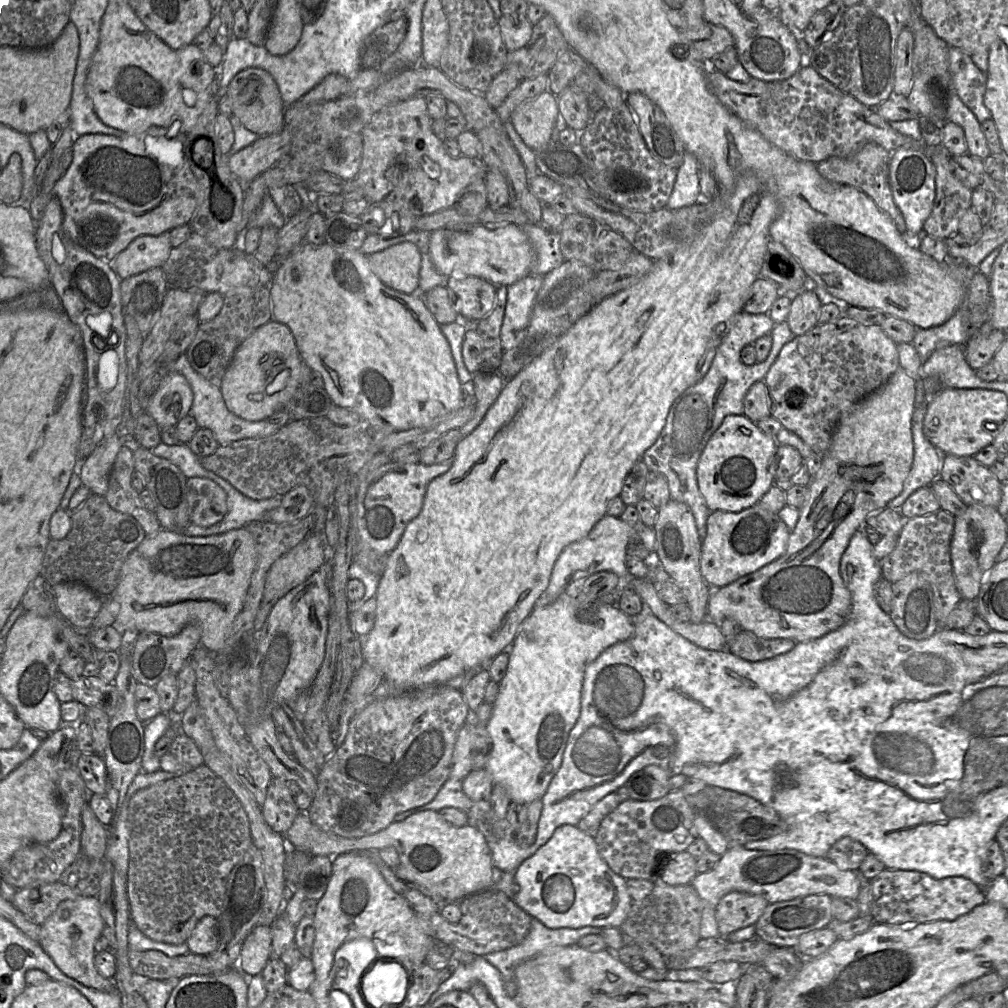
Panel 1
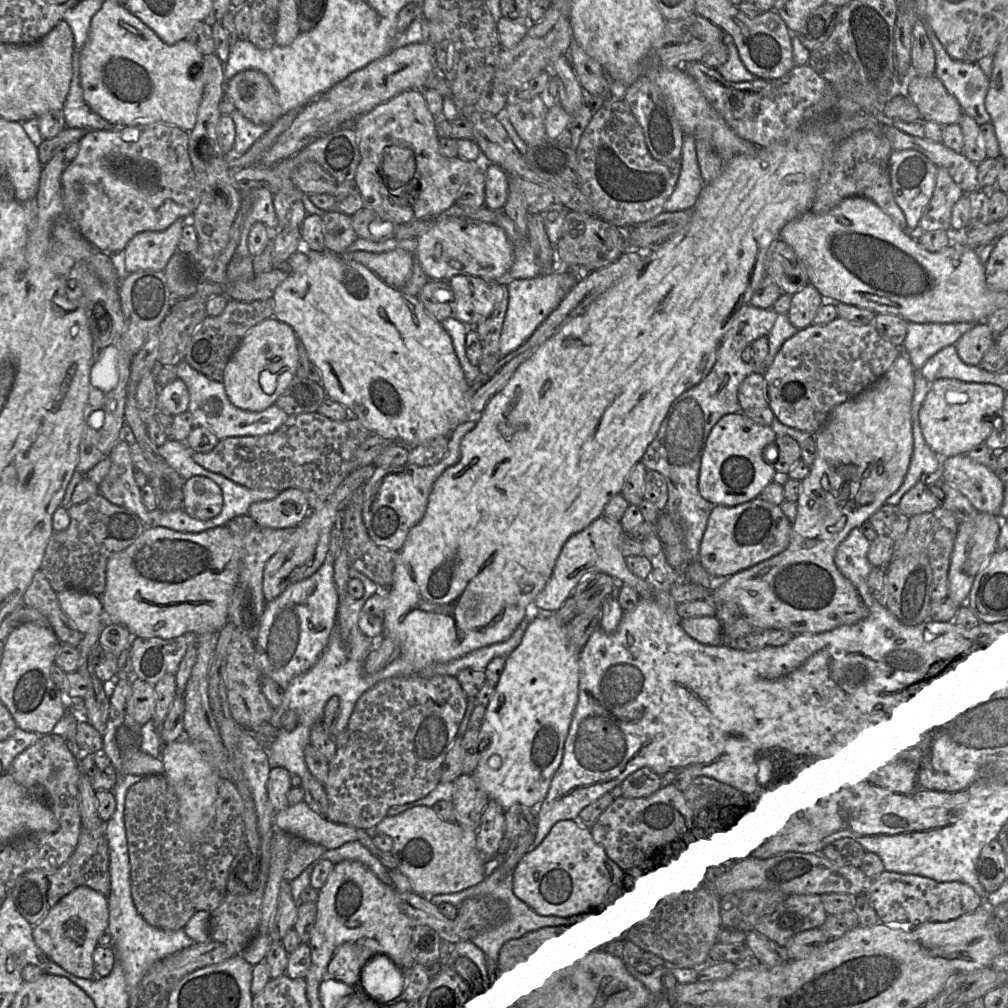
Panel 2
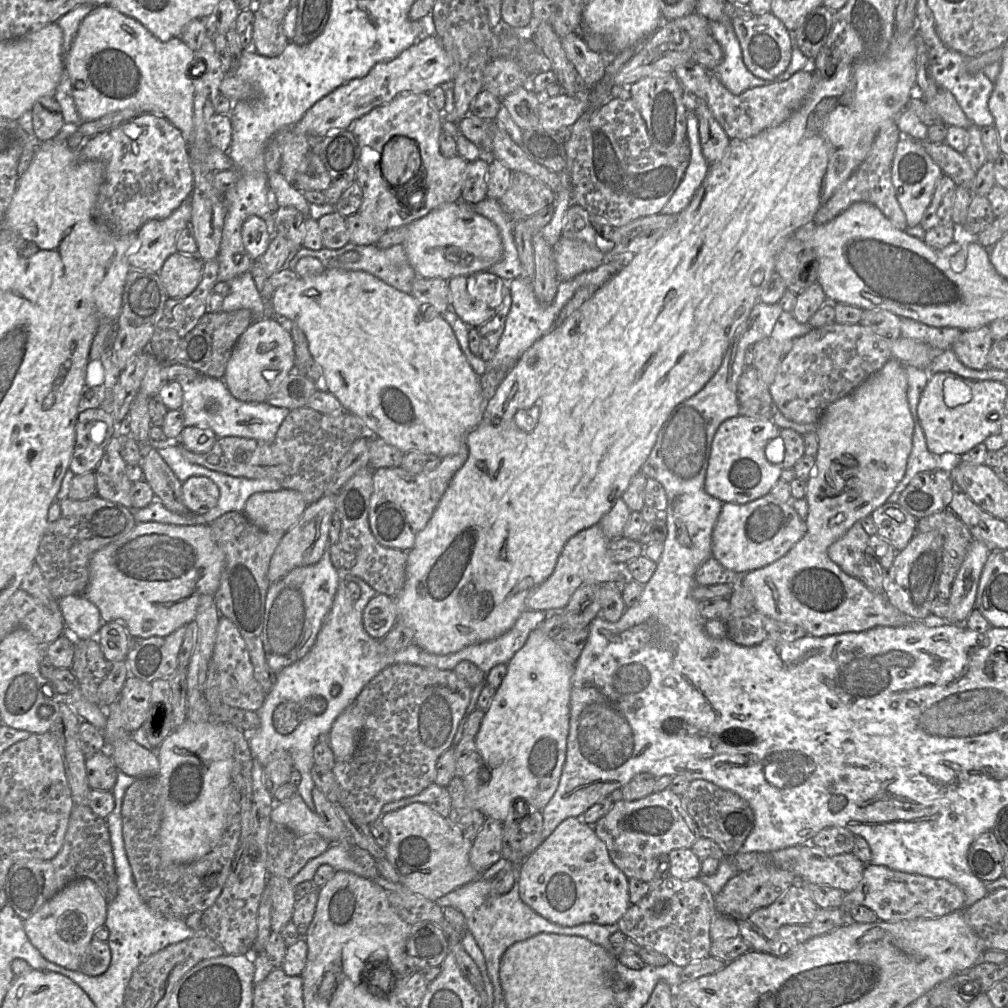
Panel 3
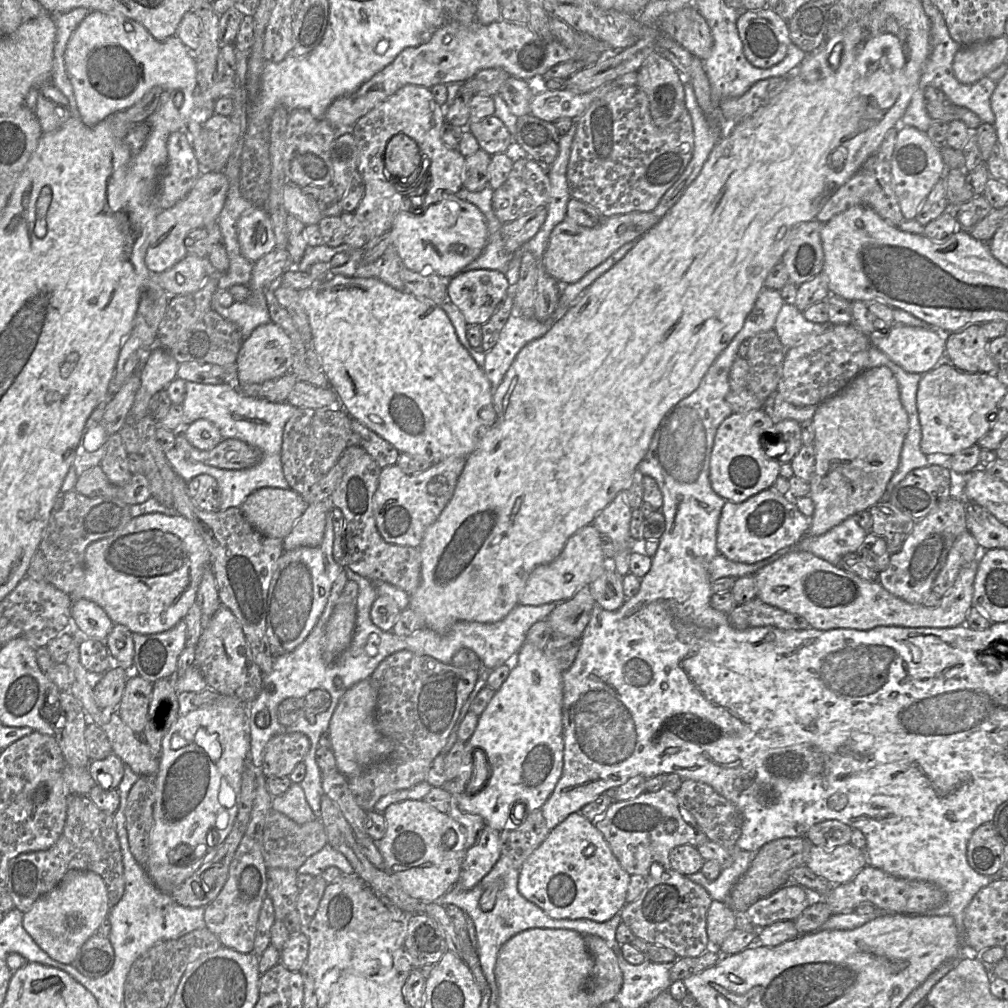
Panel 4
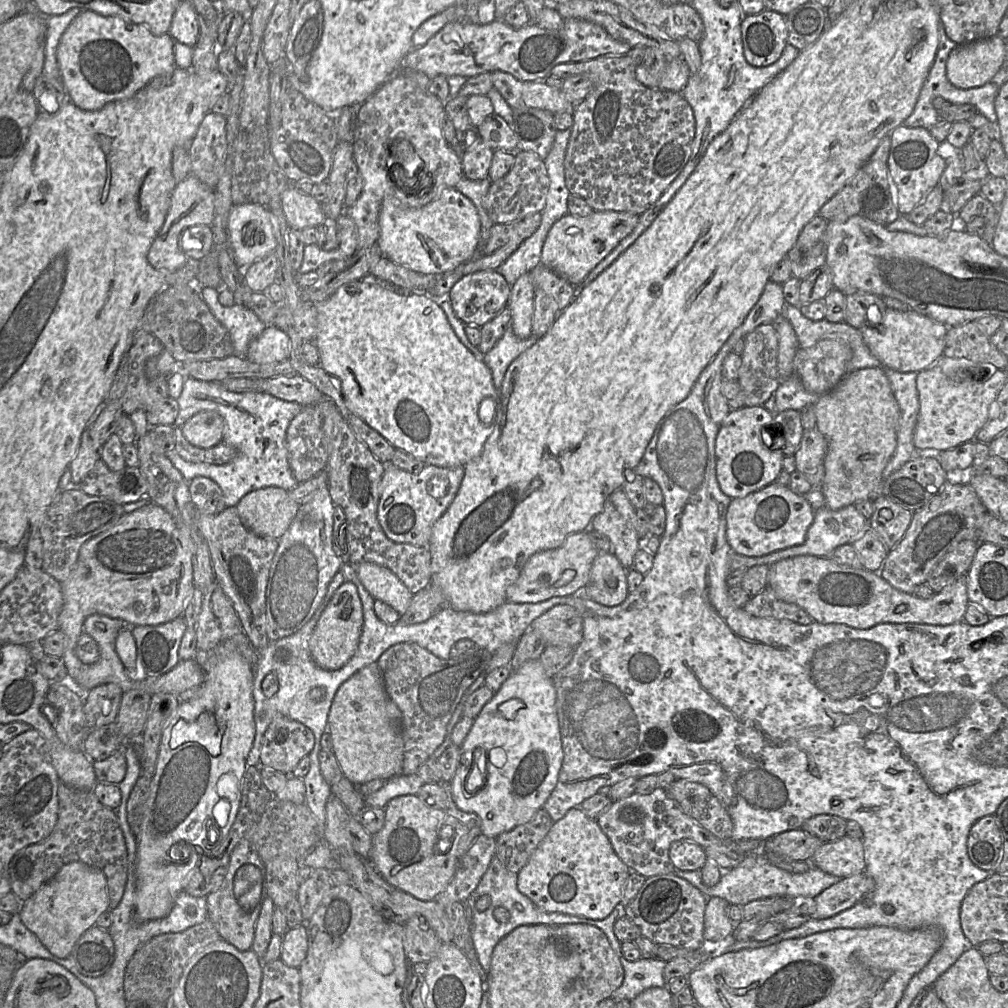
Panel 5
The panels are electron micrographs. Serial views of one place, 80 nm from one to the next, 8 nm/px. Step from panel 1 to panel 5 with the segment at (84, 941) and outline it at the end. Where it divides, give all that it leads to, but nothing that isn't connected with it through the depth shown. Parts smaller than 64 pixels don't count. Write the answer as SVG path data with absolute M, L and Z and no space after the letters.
M74 861L64 865L50 881L22 904L20 918L51 954L65 959L70 956L82 934L95 926L98 918L108 910L105 874L96 867Z

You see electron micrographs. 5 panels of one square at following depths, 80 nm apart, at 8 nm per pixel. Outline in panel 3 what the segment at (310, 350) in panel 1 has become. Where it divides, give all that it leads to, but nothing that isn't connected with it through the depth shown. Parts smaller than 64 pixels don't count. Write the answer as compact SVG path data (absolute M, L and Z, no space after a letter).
M327 268L318 275L302 276L298 280L278 287L271 298L271 311L274 317L288 319L295 322L305 333L309 344L309 351L313 359L322 368L322 386L335 395L345 411L356 415L368 428L370 434L382 438L401 451L421 451L434 454L439 458L455 455L465 447L467 434L477 427L483 419L488 400L482 392L480 377L469 364L461 350L455 333L444 317L434 306L420 302L411 293L402 292L381 279L364 271L347 271L339 268Z

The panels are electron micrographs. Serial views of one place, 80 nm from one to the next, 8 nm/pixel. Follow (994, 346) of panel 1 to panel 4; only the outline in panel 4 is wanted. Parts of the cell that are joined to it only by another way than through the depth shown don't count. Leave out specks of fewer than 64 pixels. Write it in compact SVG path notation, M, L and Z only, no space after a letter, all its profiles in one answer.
M981 324L946 334L946 359L961 371L1002 374L988 351L989 341Z

